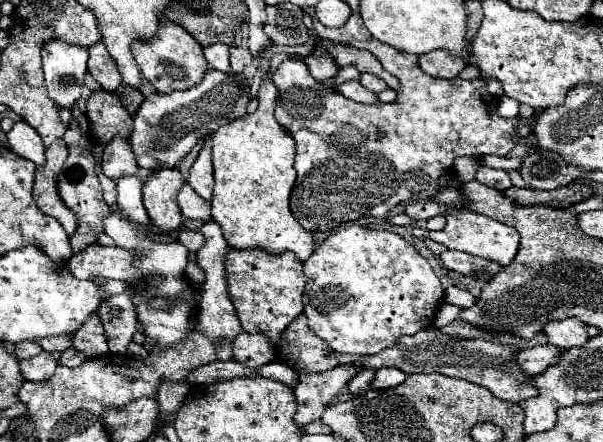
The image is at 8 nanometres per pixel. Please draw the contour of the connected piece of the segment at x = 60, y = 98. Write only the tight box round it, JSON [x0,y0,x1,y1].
[43,40,89,110]

